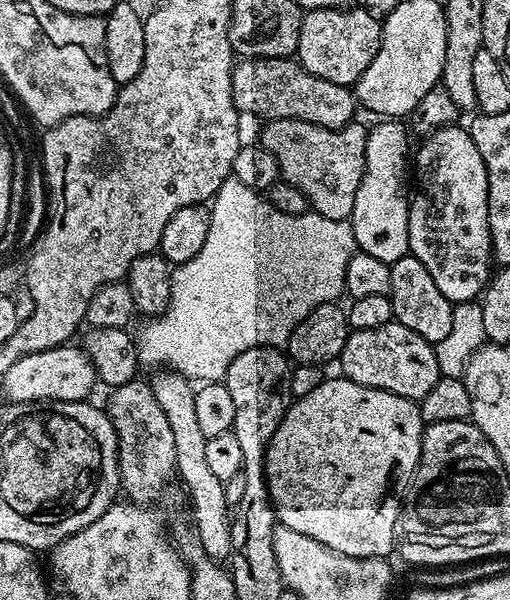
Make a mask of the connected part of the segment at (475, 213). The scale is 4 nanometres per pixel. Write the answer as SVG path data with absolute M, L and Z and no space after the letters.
M459 123L447 124L421 139L424 141L420 149L414 152L414 180L420 183L420 189L417 192L415 189L408 206L408 251L418 258L418 262L422 262L422 266L426 266L438 290L442 290L442 294L446 294L454 306L460 306L475 296L477 299L487 288L494 272L488 221L486 162L482 162L482 154L478 154L478 146L474 146L471 131L467 127L460 127Z

